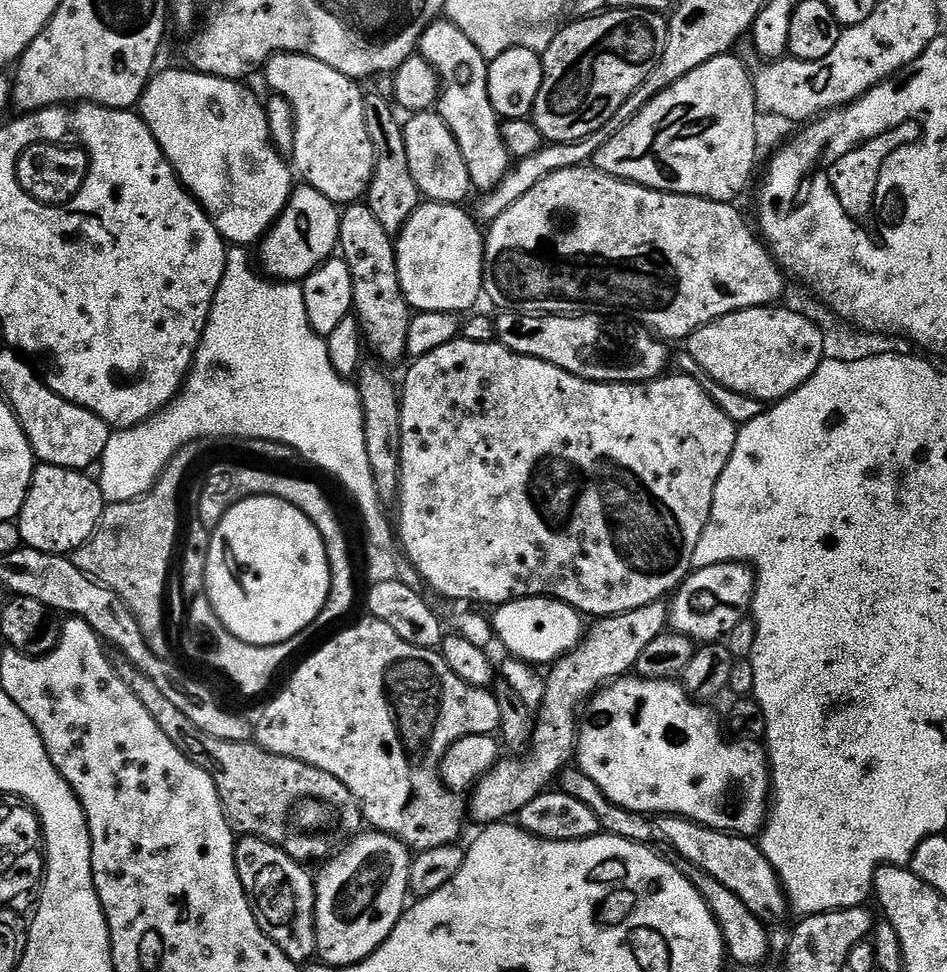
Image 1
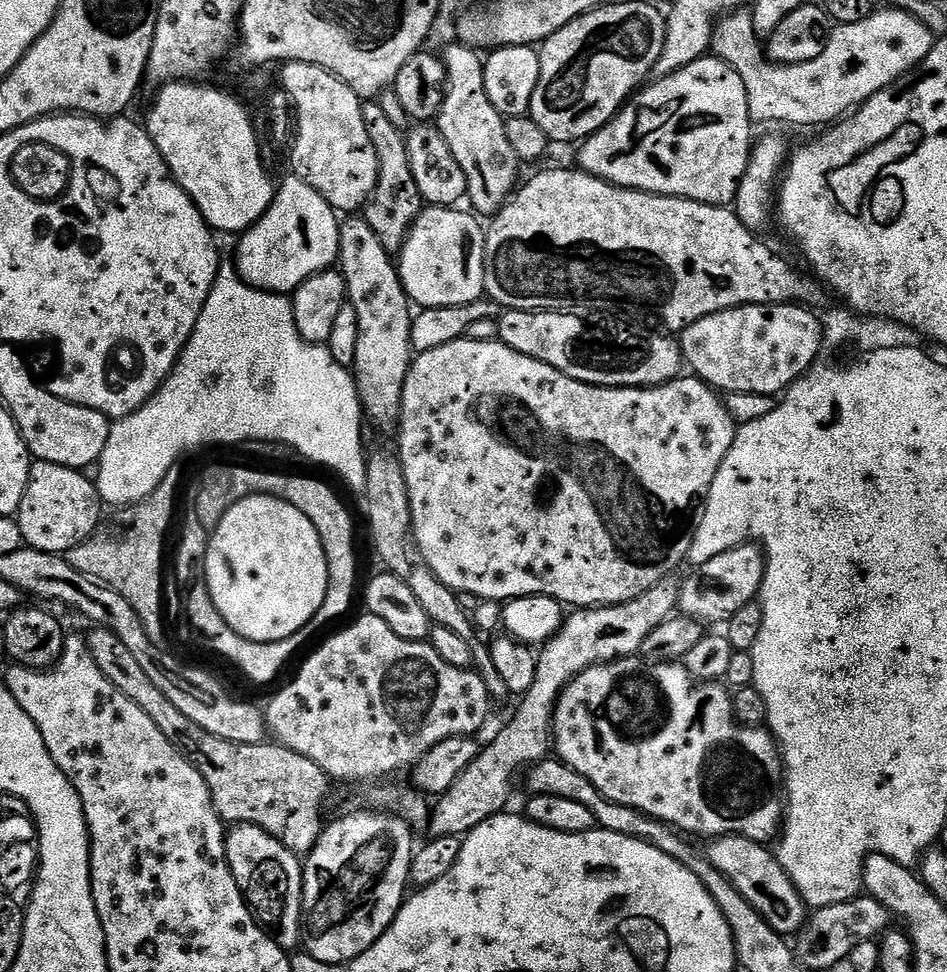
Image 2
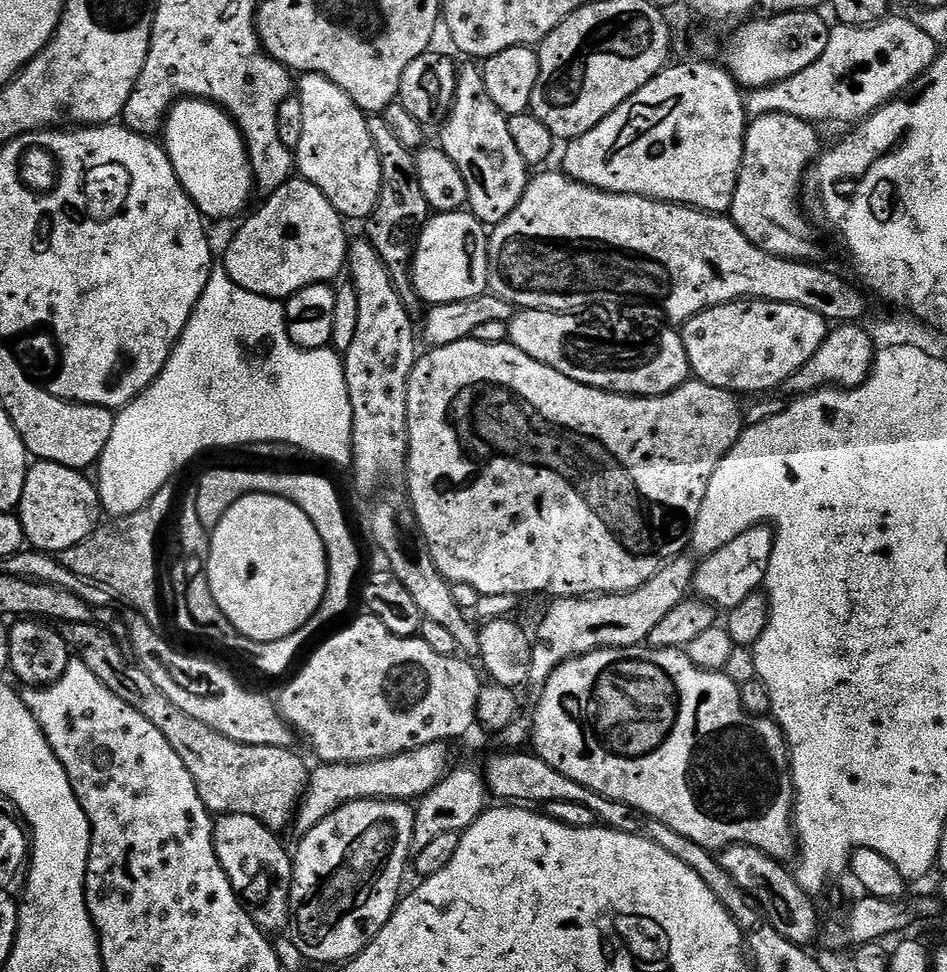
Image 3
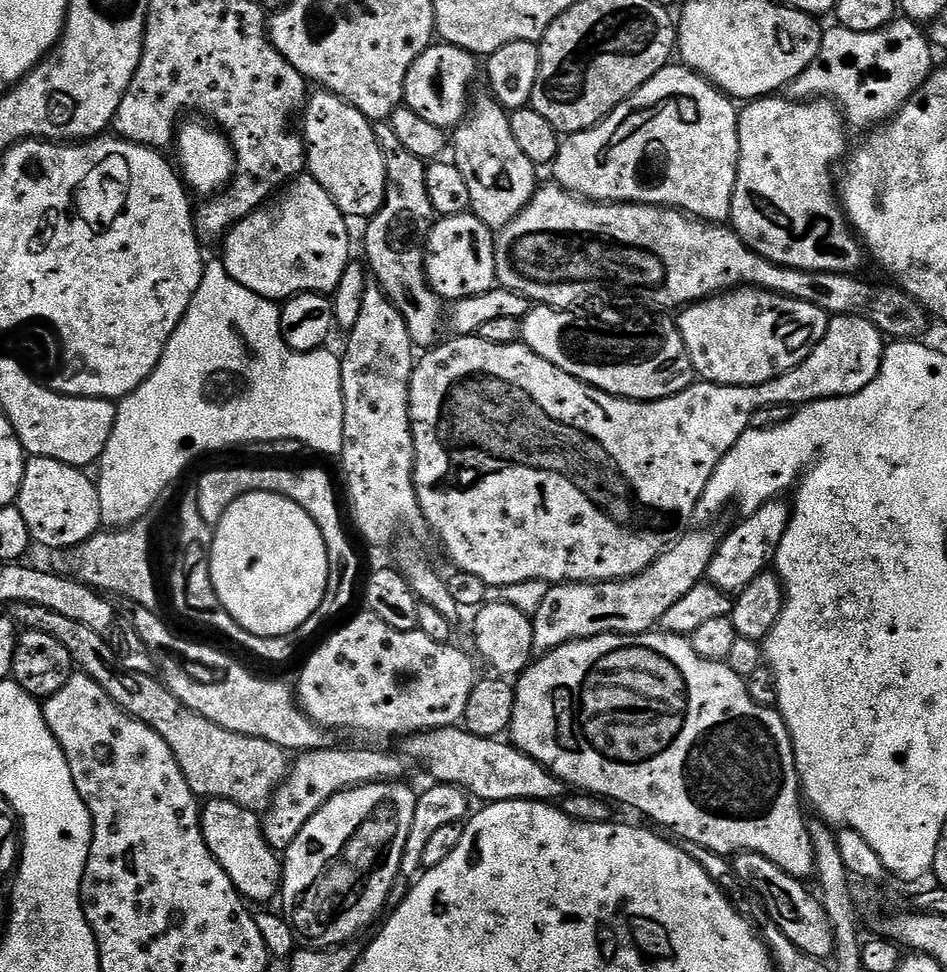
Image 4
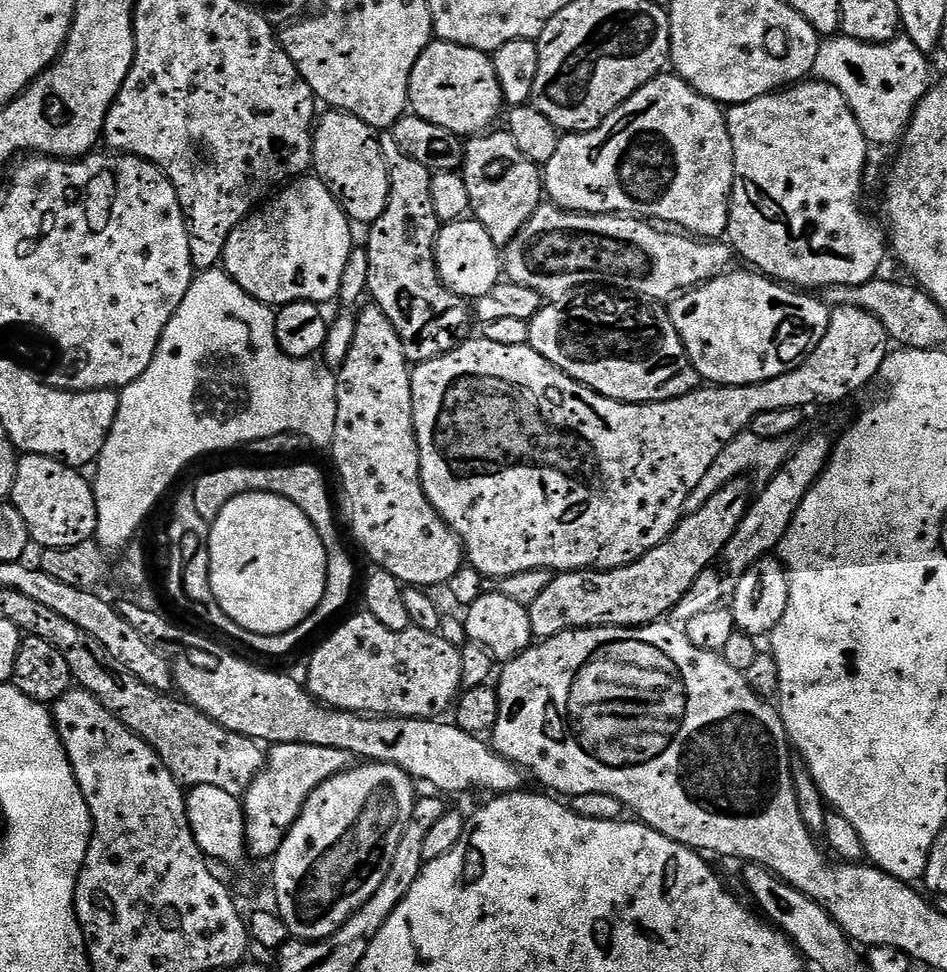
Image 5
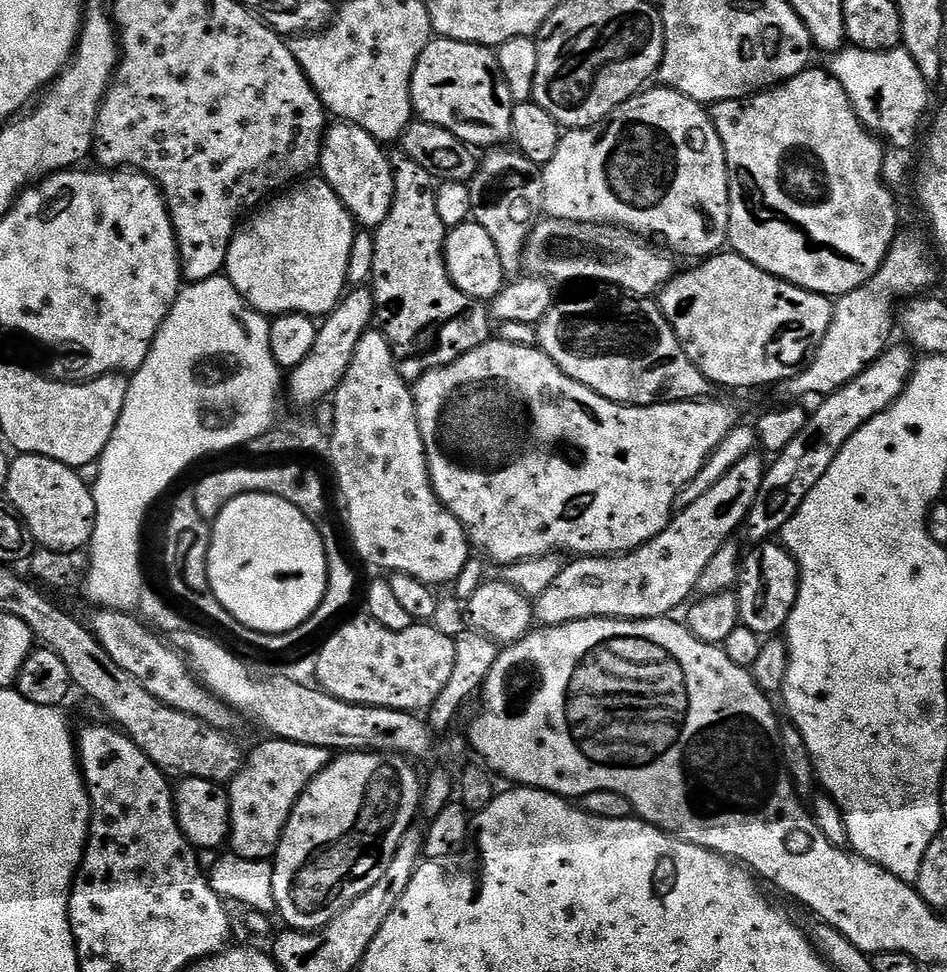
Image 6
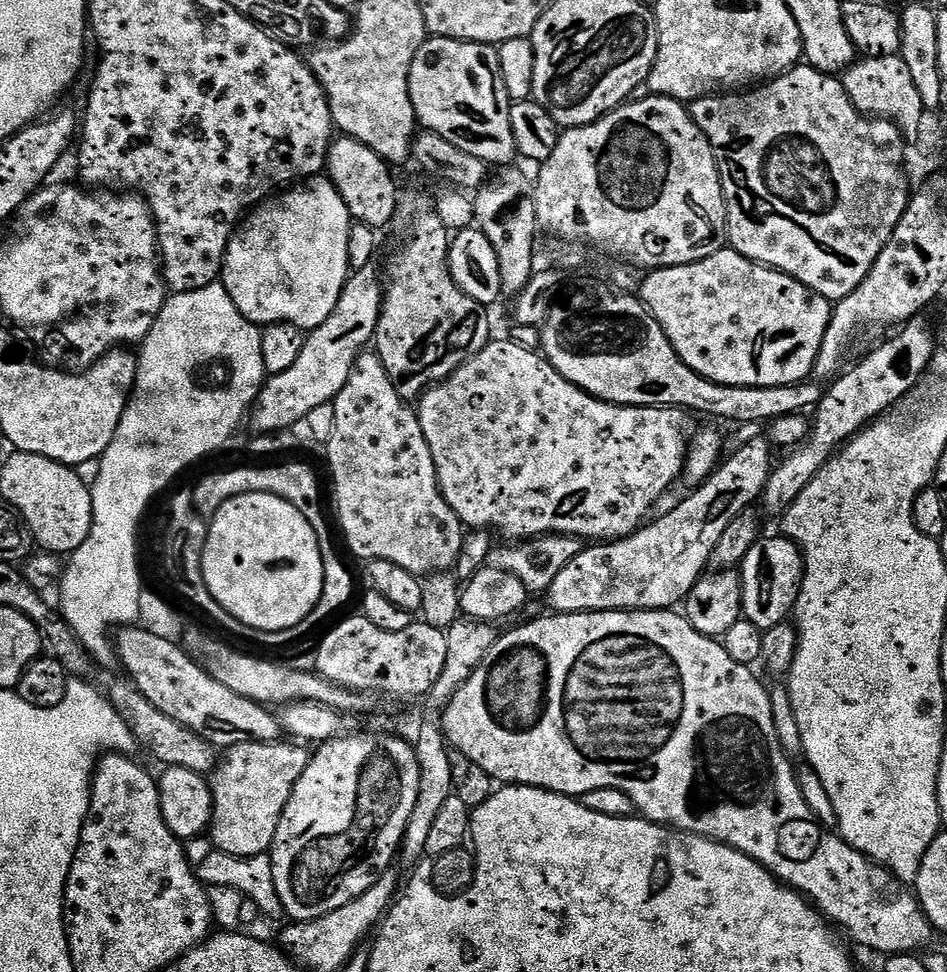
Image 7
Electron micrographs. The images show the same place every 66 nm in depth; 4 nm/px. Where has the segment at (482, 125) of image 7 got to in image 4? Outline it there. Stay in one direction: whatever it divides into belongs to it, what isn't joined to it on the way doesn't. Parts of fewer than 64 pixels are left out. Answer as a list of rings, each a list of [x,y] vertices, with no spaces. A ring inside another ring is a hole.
[[[443,42],[433,43],[410,66],[406,74],[404,87],[404,104],[418,117],[443,130],[455,129],[457,124],[463,124],[465,116],[470,111],[470,96],[472,79],[476,76],[477,57],[471,52],[455,48],[453,44]]]

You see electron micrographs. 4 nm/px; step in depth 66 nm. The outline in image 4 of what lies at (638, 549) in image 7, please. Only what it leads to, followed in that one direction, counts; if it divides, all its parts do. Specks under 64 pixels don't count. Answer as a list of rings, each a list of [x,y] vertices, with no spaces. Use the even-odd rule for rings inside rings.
[[[689,530],[685,532],[684,537],[680,539],[676,544],[671,544],[657,560],[648,567],[642,574],[637,576],[631,576],[625,580],[602,580],[599,582],[593,582],[590,584],[554,584],[549,587],[546,598],[542,599],[542,604],[538,606],[538,610],[531,615],[532,617],[532,629],[534,630],[534,649],[537,653],[543,654],[546,652],[553,652],[558,646],[563,644],[569,644],[572,640],[585,640],[591,636],[597,636],[598,634],[622,634],[623,636],[629,636],[630,634],[638,634],[639,632],[651,632],[657,627],[662,618],[662,614],[666,614],[666,610],[670,610],[670,606],[674,606],[674,602],[678,602],[686,594],[690,594],[690,590],[694,590],[696,584],[701,583],[708,575],[708,567],[710,562],[714,558],[716,553],[716,546],[718,543],[718,536],[714,533],[708,532],[712,530]]]

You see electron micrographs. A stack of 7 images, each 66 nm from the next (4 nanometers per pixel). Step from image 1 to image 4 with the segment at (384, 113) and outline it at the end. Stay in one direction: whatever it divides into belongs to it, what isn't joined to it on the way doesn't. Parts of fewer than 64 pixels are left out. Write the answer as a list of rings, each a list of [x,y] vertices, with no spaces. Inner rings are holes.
[[[380,122],[375,125],[376,137],[378,138],[378,146],[382,150],[384,155],[384,161],[386,162],[386,194],[384,195],[384,201],[382,206],[378,210],[378,214],[374,214],[371,218],[363,225],[364,228],[364,256],[363,259],[366,261],[367,271],[370,273],[371,279],[372,276],[375,283],[378,285],[381,292],[386,294],[386,298],[396,307],[398,314],[402,316],[406,322],[406,330],[410,332],[410,338],[412,339],[413,345],[420,350],[428,350],[433,347],[441,339],[440,328],[445,327],[446,324],[446,304],[445,301],[441,300],[437,296],[435,290],[431,288],[428,284],[428,279],[424,273],[424,244],[428,240],[428,231],[431,230],[434,223],[434,213],[431,206],[430,193],[426,186],[426,170],[428,169],[428,164],[425,161],[419,160],[418,157],[415,157],[414,154],[410,154],[409,150],[406,150],[405,147],[401,145],[400,139],[397,139],[397,135],[394,134],[394,130],[391,129],[391,126],[388,122]]]

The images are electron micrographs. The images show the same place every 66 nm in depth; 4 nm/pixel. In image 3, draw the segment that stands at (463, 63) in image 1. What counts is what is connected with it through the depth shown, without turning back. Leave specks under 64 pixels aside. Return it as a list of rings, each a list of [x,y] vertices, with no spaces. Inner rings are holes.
[[[468,62],[457,71],[452,109],[444,117],[442,127],[438,146],[462,173],[468,191],[467,207],[481,224],[500,224],[514,206],[522,202],[522,194],[528,188],[530,166],[522,154],[518,154],[518,146],[514,146],[514,138],[510,138],[508,117],[494,106],[494,98],[490,98],[486,90],[484,73],[475,63]]]

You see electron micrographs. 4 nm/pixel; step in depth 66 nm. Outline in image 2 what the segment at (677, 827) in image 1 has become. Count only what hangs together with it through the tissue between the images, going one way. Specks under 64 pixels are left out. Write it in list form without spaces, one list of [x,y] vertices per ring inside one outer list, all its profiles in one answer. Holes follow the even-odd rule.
[[[718,836],[706,849],[708,861],[758,910],[764,921],[785,938],[800,932],[810,915],[810,909],[800,896],[799,890],[790,882],[786,870],[776,861],[776,853],[759,840],[748,840],[744,836]]]

